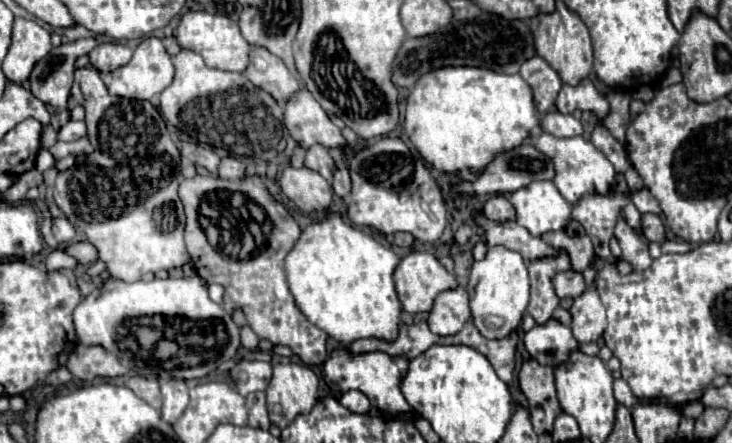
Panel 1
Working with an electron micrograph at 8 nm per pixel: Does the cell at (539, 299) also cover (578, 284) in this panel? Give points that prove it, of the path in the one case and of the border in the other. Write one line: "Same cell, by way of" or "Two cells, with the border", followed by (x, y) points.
Two cells, with the border (561, 299), (558, 298), (558, 296), (556, 296), (554, 287), (552, 286), (552, 278), (564, 268), (570, 268)

